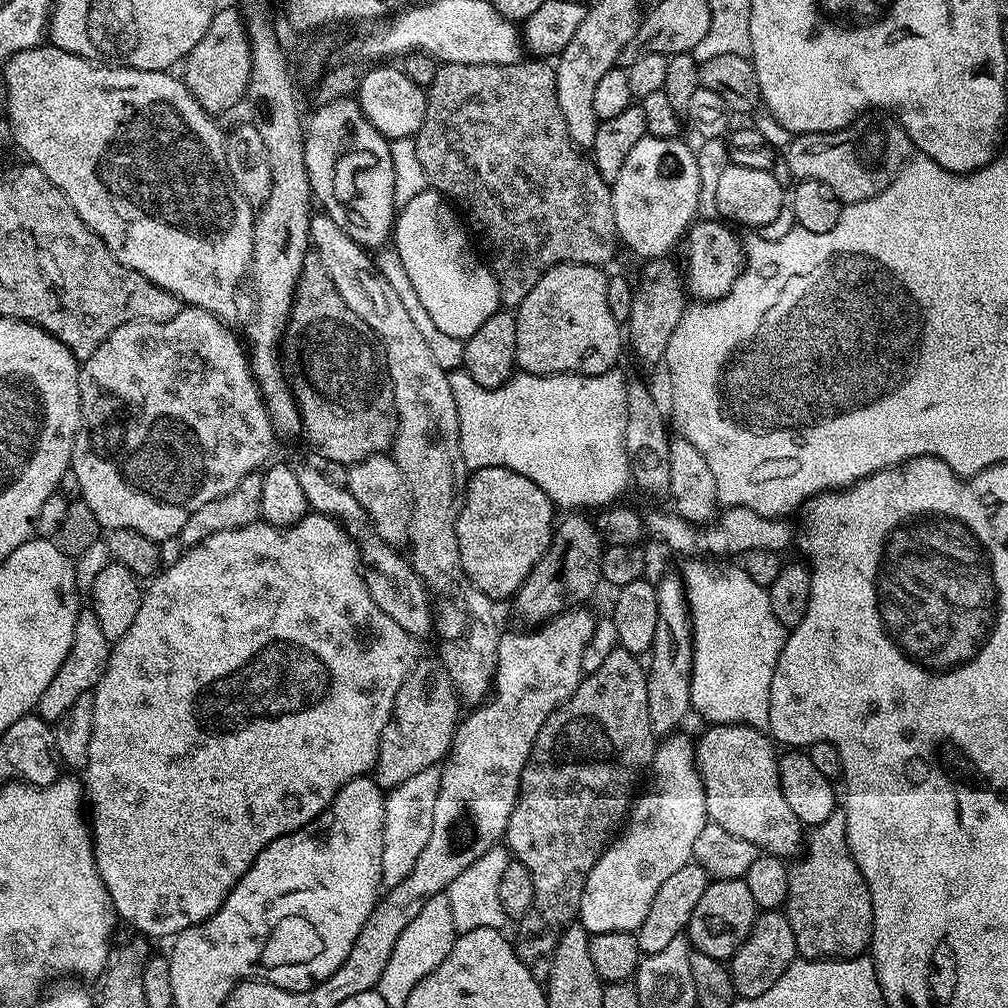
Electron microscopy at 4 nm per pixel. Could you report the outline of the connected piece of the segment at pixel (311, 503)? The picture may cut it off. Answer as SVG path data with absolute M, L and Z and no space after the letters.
M312 464L295 465L298 474L298 482L302 485L302 494L306 494L306 502L313 513L321 516L331 516L333 520L343 526L355 542L356 548L360 551L360 562L363 565L364 581L366 590L370 590L370 598L374 598L374 604L382 614L394 618L402 630L406 630L408 636L423 638L432 632L432 600L427 586L422 578L411 566L407 555L399 556L397 549L388 544L374 530L366 510L350 494L347 486L334 486L330 478L319 467Z

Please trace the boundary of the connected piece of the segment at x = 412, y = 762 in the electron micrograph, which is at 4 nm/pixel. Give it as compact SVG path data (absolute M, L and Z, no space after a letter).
M417 659L406 682L402 682L398 690L398 698L394 698L392 717L382 730L374 769L376 783L385 790L391 790L413 774L437 767L452 746L452 736L462 716L460 708L462 701L439 659Z

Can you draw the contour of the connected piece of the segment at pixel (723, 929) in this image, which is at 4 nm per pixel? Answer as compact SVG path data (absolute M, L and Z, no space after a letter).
M744 879L712 880L706 886L706 894L698 898L694 914L690 914L686 935L695 951L710 954L710 958L715 960L728 962L742 946L742 942L746 942L757 915L754 897Z

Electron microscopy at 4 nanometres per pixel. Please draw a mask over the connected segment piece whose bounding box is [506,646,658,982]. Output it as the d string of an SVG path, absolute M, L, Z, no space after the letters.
M618 646L596 672L587 673L571 698L546 718L522 770L520 793L508 823L506 848L518 862L522 862L522 866L526 866L526 870L530 870L534 902L515 925L514 947L530 974L541 982L547 981L550 974L558 938L562 938L564 931L579 917L579 903L587 875L621 831L630 812L632 791L640 775L643 777L652 767L655 758L658 736L652 731L647 706L647 671L640 663L631 652Z

